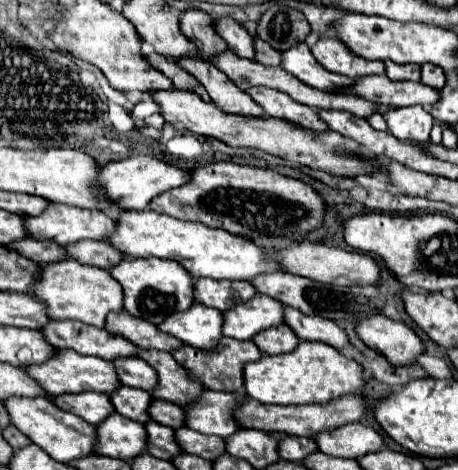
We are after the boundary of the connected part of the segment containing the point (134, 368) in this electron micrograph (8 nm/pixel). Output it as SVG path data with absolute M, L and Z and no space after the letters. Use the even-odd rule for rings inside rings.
M116 358L114 366L116 366L118 380L122 380L124 386L142 388L142 390L148 390L148 392L154 388L156 372L144 360L138 360L138 358Z

